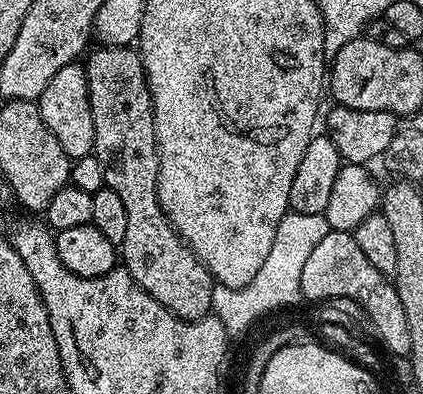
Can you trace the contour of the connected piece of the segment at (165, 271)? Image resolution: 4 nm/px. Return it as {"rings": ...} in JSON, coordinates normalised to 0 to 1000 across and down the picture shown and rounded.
{"rings":[[[232,117],[232,129],[208,132],[210,152],[199,152],[201,193],[210,208],[210,254],[215,256],[215,307],[225,307],[225,358],[220,360],[220,391],[234,398],[234,409],[248,431],[248,472],[272,480],[281,500],[291,500],[291,523],[300,528],[300,594],[281,619],[281,657],[293,685],[317,708],[340,739],[357,744],[376,774],[392,779],[407,799],[421,799],[426,810],[478,810],[482,799],[496,797],[504,774],[504,731],[508,711],[499,690],[485,678],[482,662],[466,650],[447,627],[444,617],[418,594],[416,581],[400,566],[388,530],[371,508],[371,452],[376,449],[376,398],[371,396],[371,350],[366,348],[366,307],[362,305],[362,239],[352,231],[352,216],[343,206],[343,178],[333,170],[333,142],[312,117]]]}

